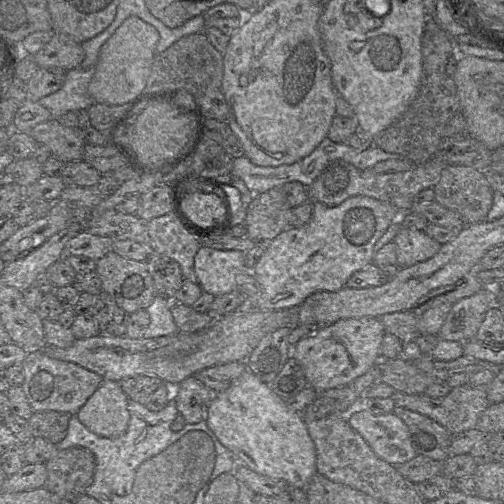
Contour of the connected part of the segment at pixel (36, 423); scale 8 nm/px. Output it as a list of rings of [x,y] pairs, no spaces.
[[[57,411],[33,412],[28,420],[31,433],[56,445],[67,435],[70,416]]]

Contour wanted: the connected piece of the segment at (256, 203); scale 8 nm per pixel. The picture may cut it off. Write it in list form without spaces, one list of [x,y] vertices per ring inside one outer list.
[[[272,188],[254,195],[241,225],[246,225],[248,238],[256,243],[269,243],[289,227],[290,210],[282,188]]]

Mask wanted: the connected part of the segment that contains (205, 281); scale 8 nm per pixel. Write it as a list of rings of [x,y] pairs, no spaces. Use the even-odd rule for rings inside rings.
[[[201,246],[194,257],[194,271],[202,291],[217,297],[237,290],[236,278],[248,271],[245,253]]]

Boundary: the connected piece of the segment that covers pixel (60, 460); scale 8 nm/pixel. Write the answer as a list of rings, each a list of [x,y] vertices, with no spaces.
[[[81,447],[58,450],[46,463],[48,477],[45,488],[57,494],[62,499],[74,499],[85,494],[85,490],[92,484],[96,461],[93,453]]]

